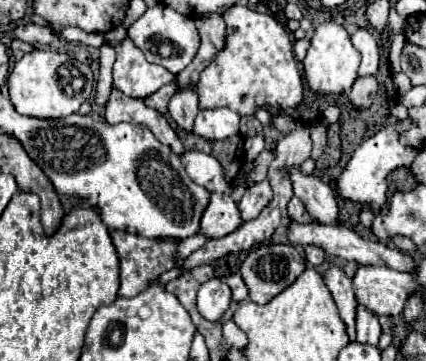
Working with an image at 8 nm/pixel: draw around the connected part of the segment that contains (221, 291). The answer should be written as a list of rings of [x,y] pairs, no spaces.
[[[219,278],[207,280],[205,284],[201,284],[197,292],[197,310],[205,320],[211,322],[223,316],[223,312],[229,308],[229,302],[231,302],[231,290]]]

